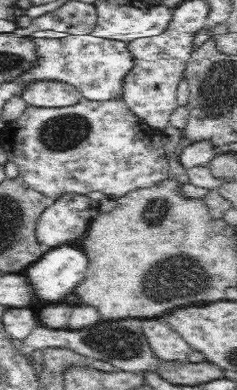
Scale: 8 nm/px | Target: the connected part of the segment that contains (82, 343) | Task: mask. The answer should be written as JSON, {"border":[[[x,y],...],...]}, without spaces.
{"border":[[[122,319],[114,322],[102,322],[82,330],[56,330],[38,326],[32,334],[24,340],[24,344],[17,344],[18,348],[28,348],[23,352],[42,348],[70,348],[82,356],[91,359],[102,359],[118,367],[120,371],[142,374],[144,371],[155,372],[159,364],[164,361],[152,354],[150,344],[143,336],[142,319]]]}

